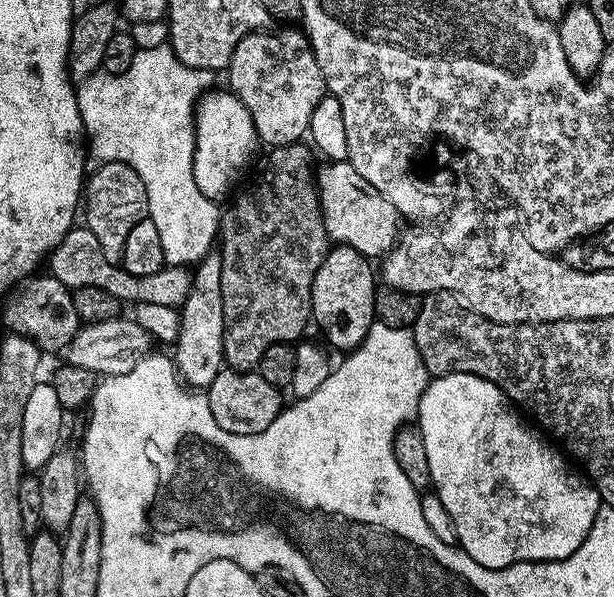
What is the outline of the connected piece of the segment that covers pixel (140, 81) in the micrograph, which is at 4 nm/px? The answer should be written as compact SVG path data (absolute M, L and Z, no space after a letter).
M168 43L155 46L155 50L138 48L131 58L131 70L123 74L111 74L104 70L92 72L80 81L76 89L79 114L85 127L87 152L98 165L125 163L134 168L142 178L149 203L148 217L159 230L159 242L163 242L165 263L169 266L193 266L208 256L219 236L222 209L214 201L199 194L193 173L195 154L195 126L193 125L197 102L214 87L214 69L183 66Z

